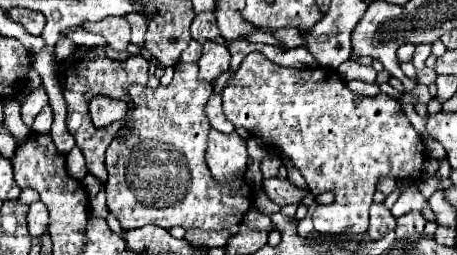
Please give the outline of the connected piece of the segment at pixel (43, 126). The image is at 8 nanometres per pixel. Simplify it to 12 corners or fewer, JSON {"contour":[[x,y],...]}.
{"contour":[[50,104],[40,110],[32,132],[46,134],[52,126]]}

